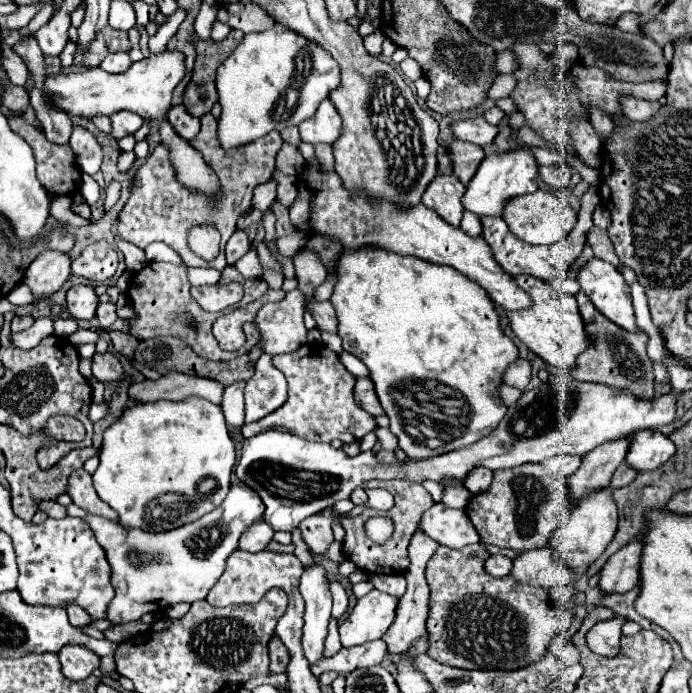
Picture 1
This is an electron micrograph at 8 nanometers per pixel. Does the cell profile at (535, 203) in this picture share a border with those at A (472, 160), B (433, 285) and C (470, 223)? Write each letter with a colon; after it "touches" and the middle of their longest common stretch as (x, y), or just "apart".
A: apart
B: apart
C: apart

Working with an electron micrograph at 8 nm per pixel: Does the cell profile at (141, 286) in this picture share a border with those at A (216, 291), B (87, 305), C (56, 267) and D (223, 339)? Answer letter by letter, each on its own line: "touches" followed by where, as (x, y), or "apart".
A: touches (200, 305)
B: apart
C: apart
D: touches (217, 340)

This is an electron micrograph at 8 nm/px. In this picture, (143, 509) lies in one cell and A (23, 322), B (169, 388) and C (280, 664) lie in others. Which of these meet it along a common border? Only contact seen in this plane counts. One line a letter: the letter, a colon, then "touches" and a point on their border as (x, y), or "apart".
A: apart
B: touches (182, 399)
C: apart

